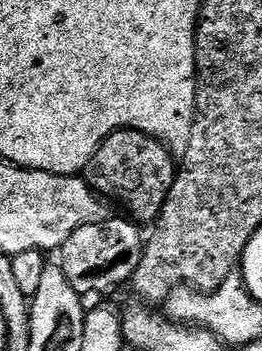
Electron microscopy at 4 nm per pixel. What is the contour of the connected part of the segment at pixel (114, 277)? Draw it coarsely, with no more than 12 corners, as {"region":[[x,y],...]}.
{"region":[[132,220],[80,226],[60,267],[79,297],[129,285],[144,236]]}

